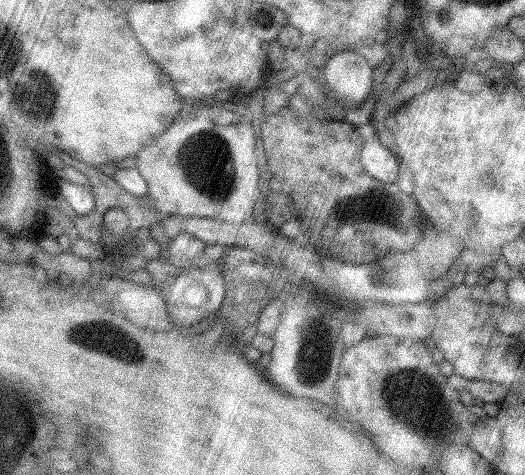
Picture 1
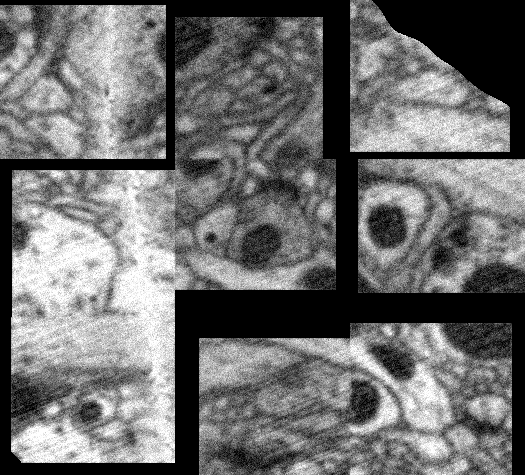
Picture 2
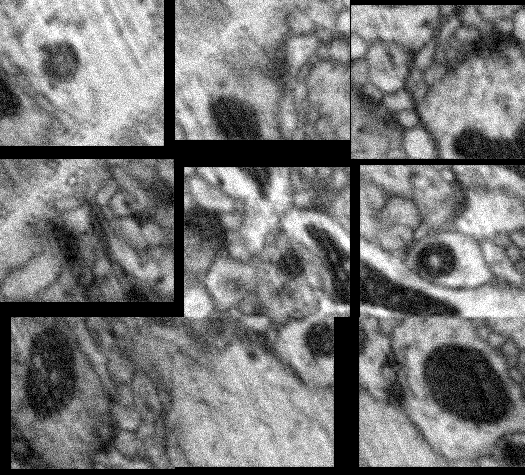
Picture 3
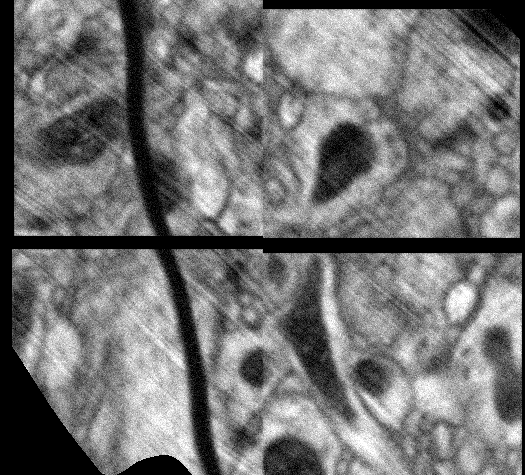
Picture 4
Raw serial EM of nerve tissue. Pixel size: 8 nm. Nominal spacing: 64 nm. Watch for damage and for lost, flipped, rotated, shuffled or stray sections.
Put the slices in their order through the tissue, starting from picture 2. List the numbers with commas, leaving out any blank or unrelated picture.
2, 3, 4, 1

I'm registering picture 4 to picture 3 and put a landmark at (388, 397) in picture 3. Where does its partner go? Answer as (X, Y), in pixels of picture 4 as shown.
(235, 433)

